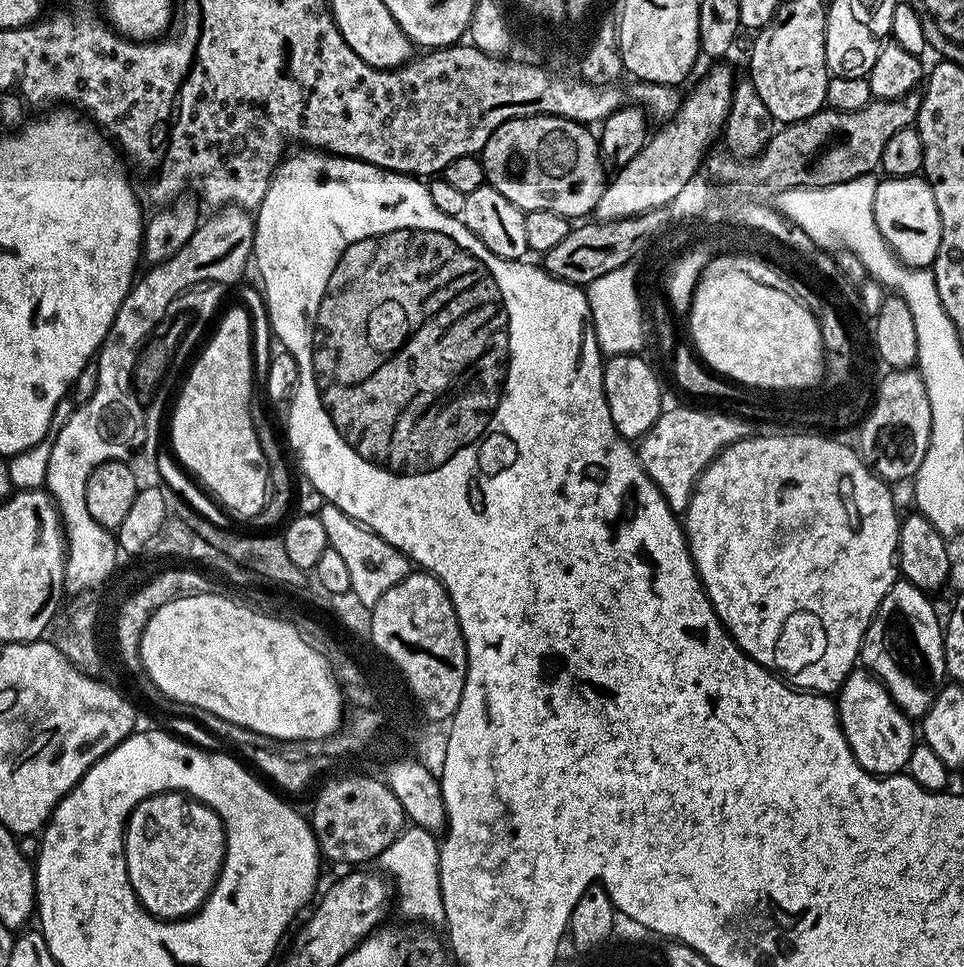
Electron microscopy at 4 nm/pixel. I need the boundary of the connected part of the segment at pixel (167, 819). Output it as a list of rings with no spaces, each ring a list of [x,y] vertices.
[[[164,792],[144,799],[125,825],[127,876],[140,904],[156,919],[183,919],[204,904],[220,875],[226,848],[224,824],[216,812],[184,793]]]

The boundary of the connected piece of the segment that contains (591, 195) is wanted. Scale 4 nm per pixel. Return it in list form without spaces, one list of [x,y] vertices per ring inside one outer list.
[[[561,116],[514,118],[498,126],[486,142],[482,153],[484,179],[491,188],[498,190],[498,194],[502,194],[502,198],[510,198],[510,202],[524,212],[550,210],[569,218],[592,214],[606,185],[606,165],[601,159],[597,137],[588,132],[591,131],[585,125]]]

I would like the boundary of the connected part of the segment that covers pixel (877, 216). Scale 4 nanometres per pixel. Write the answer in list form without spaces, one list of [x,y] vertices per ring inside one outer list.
[[[923,175],[881,179],[874,194],[874,222],[878,222],[878,230],[892,247],[896,259],[907,268],[931,269],[942,242],[942,222],[938,218],[938,202],[934,202],[934,190]]]

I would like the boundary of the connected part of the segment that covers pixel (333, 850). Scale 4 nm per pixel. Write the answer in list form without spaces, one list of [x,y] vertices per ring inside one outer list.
[[[344,776],[341,780],[328,780],[320,788],[316,801],[312,804],[312,816],[310,815],[312,833],[316,835],[316,841],[320,847],[320,855],[325,861],[333,860],[336,864],[348,864],[344,866],[364,866],[367,860],[375,861],[400,837],[406,827],[406,817],[402,810],[402,802],[394,798],[394,790],[390,790],[383,779],[372,776]]]

